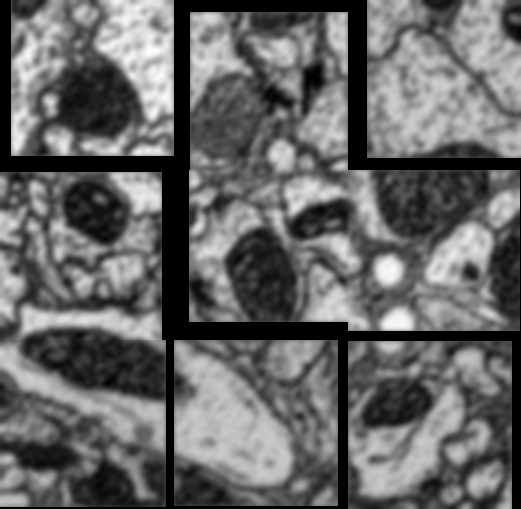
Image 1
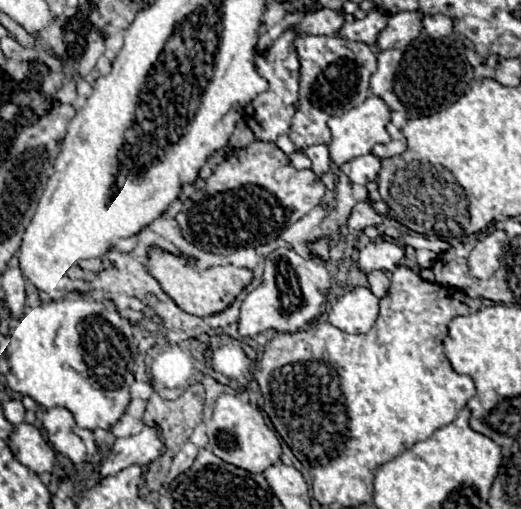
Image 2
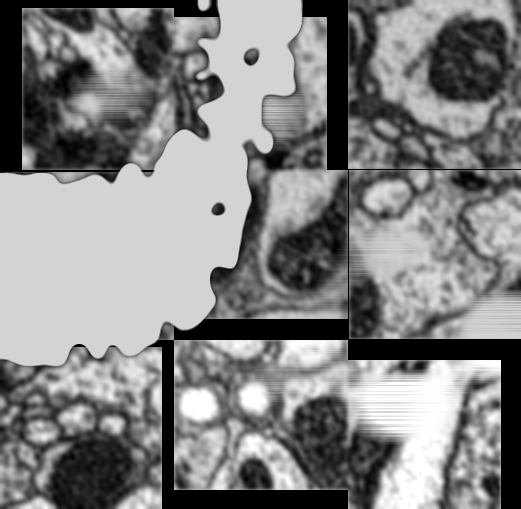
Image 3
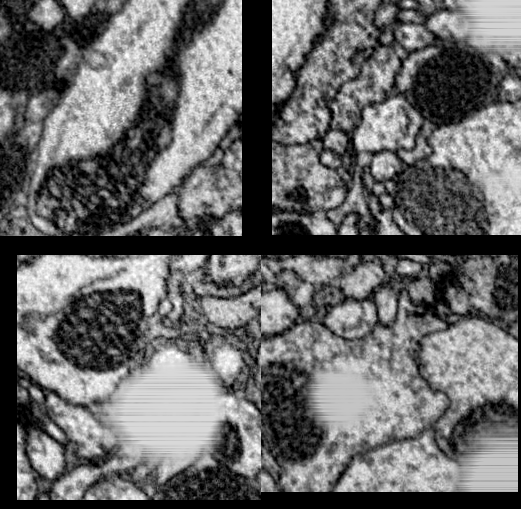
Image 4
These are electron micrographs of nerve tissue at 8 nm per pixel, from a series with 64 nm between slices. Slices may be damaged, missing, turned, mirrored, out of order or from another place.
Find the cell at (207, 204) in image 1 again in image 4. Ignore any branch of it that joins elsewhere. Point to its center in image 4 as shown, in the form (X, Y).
(337, 140)

